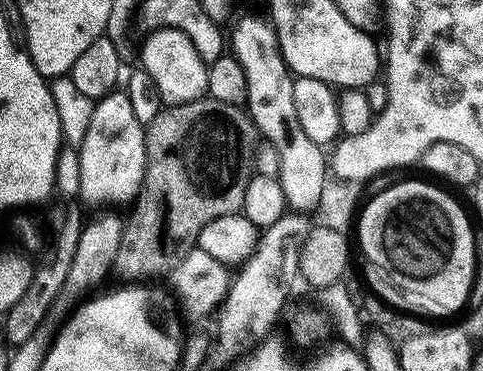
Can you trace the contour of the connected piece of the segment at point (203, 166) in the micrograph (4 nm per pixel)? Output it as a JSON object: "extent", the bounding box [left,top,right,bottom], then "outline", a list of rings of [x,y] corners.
{"extent":[115,96,258,284],"outline":[[[205,96],[160,109],[144,131],[144,184],[134,199],[132,215],[123,223],[124,235],[118,244],[115,277],[125,278],[128,284],[140,284],[136,282],[171,275],[173,268],[199,243],[202,228],[206,228],[210,220],[237,213],[243,207],[246,184],[254,173],[257,145],[258,131],[245,107],[222,104],[222,100]]]}

